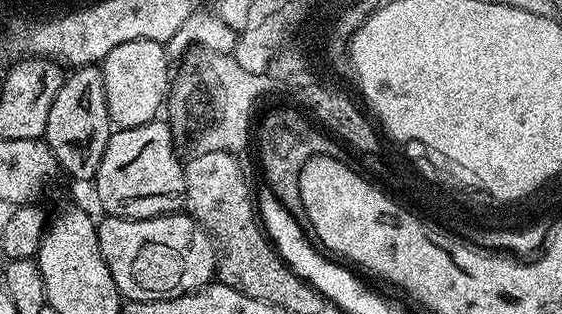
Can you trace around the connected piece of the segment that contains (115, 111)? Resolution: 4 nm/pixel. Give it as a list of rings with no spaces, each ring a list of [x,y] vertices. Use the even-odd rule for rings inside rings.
[[[148,39],[125,41],[117,45],[102,61],[105,101],[109,117],[116,128],[136,127],[152,122],[164,110],[169,90],[169,56],[164,44]]]

